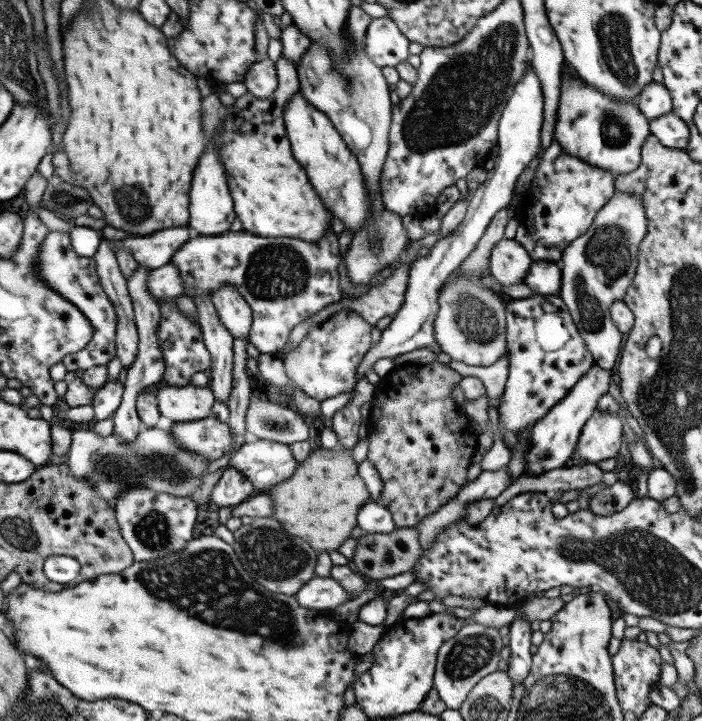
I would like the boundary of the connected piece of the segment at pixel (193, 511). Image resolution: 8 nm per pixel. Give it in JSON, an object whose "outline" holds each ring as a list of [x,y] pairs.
{"outline":[[[132,485],[129,489],[122,489],[114,507],[121,535],[131,548],[135,561],[144,562],[168,556],[182,550],[194,538],[199,507],[189,496],[155,491],[146,485]]]}

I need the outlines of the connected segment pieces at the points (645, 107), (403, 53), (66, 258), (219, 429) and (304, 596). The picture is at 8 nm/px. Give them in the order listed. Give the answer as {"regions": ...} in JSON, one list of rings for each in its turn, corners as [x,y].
{"regions":[[[[654,80],[643,88],[637,103],[648,121],[664,116],[664,114],[670,114],[670,111],[673,110],[669,90],[662,83]]],[[[390,17],[373,18],[366,29],[365,51],[378,68],[396,66],[408,58],[409,40]]],[[[50,231],[40,245],[37,274],[54,292],[63,296],[65,300],[71,302],[74,306],[77,306],[94,327],[92,338],[86,345],[86,348],[67,354],[62,359],[67,372],[75,372],[78,368],[86,370],[93,366],[108,366],[112,362],[113,356],[116,355],[115,334],[117,316],[114,305],[98,283],[92,258],[82,257],[74,251],[68,231],[64,233]]],[[[213,415],[195,421],[173,422],[169,432],[184,450],[201,454],[210,461],[233,447],[233,432]]],[[[315,576],[295,595],[298,606],[308,610],[334,610],[348,602],[348,594],[332,577]]]]}

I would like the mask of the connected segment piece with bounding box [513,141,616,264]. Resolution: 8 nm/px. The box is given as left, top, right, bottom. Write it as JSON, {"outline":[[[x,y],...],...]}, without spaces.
{"outline":[[[558,141],[544,150],[540,161],[534,171],[530,192],[521,202],[520,208],[516,209],[519,227],[513,239],[524,246],[533,262],[561,264],[564,250],[570,242],[592,226],[598,210],[614,196],[615,176],[608,170],[590,166],[577,157],[566,155]]]}

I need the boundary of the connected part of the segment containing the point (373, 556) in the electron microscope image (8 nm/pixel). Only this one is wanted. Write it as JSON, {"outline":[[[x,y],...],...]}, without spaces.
{"outline":[[[416,527],[398,528],[388,534],[367,533],[358,538],[358,545],[350,562],[356,572],[379,581],[382,578],[404,574],[413,569],[421,557],[422,551]]]}

